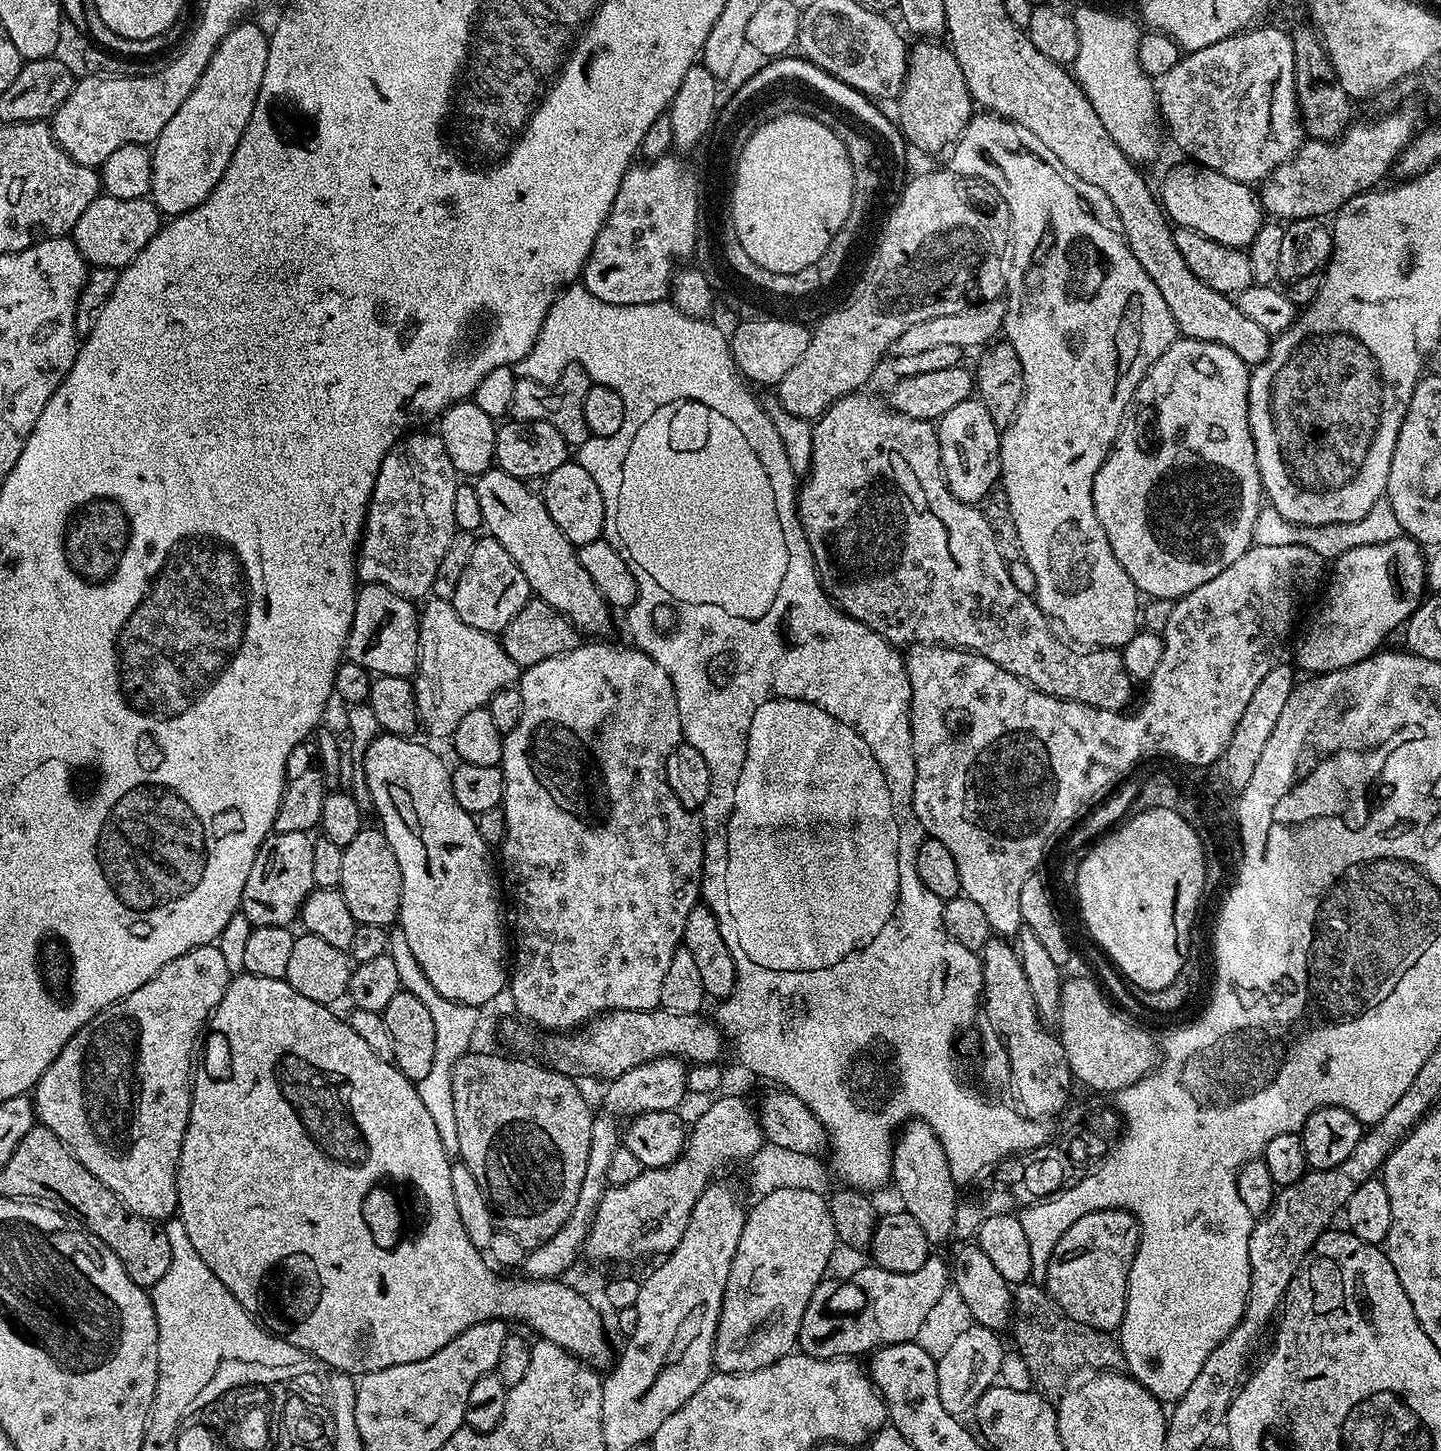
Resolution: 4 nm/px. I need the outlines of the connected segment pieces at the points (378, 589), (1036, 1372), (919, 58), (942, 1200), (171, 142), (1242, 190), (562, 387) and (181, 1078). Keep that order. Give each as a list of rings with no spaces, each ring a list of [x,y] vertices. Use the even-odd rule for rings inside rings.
[[[367,584],[357,591],[346,656],[376,676],[407,676],[416,671],[420,645],[420,613],[411,599],[380,584]]]
[[[1025,1282],[1015,1285],[1014,1288],[1014,1319],[1010,1324],[1010,1333],[1016,1339],[1016,1348],[1024,1359],[1030,1375],[1036,1379],[1035,1387],[1045,1393],[1059,1393],[1065,1387],[1064,1383],[1071,1378],[1075,1372],[1083,1368],[1088,1370],[1116,1370],[1121,1367],[1122,1357],[1120,1355],[1119,1343],[1109,1333],[1100,1332],[1097,1328],[1086,1326],[1077,1320],[1071,1320],[1057,1304],[1052,1301],[1051,1296],[1039,1283]]]
[[[932,38],[921,39],[909,47],[906,78],[895,104],[894,116],[900,133],[912,148],[920,152],[940,152],[960,139],[974,115],[974,101],[951,47],[944,45],[943,48]]]
[[[909,1120],[897,1135],[892,1149],[891,1183],[900,1191],[903,1211],[909,1212],[922,1226],[929,1245],[953,1239],[956,1230],[957,1181],[950,1174],[948,1159],[936,1131],[924,1120]]]
[[[255,22],[237,23],[214,50],[206,70],[202,70],[202,78],[198,78],[198,86],[190,90],[190,98],[186,98],[186,102],[178,106],[174,118],[170,118],[166,126],[162,126],[162,134],[158,134],[151,145],[150,199],[165,217],[181,216],[183,212],[194,210],[194,206],[198,206],[216,189],[222,174],[226,174],[226,166],[230,166],[230,158],[234,158],[234,150],[250,122],[250,114],[254,114],[258,90],[262,90],[262,74],[266,74],[268,57],[268,37]]]
[[[1195,162],[1176,164],[1164,176],[1164,185],[1158,188],[1158,199],[1171,223],[1181,228],[1198,230],[1206,238],[1214,242],[1235,248],[1247,249],[1252,243],[1254,234],[1258,234],[1266,213],[1258,199],[1257,193],[1249,185],[1238,182],[1234,178],[1226,178],[1226,174],[1218,174],[1218,170],[1210,170]]]
[[[568,364],[562,370],[558,382],[553,384],[517,379],[514,398],[510,398],[511,419],[550,422],[550,426],[554,426],[554,430],[562,434],[562,438],[569,446],[579,446],[582,442],[586,442],[590,435],[586,418],[582,415],[582,402],[586,402],[586,390],[590,390],[592,385],[592,379],[580,364]]]
[[[215,943],[191,948],[186,954],[174,958],[174,962],[162,966],[162,970],[158,970],[158,974],[154,974],[154,978],[150,978],[150,982],[138,986],[138,990],[134,990],[134,994],[126,994],[126,998],[114,1002],[109,1008],[98,1013],[93,1020],[86,1022],[86,1026],[82,1026],[82,1030],[74,1033],[70,1042],[66,1042],[66,1046],[62,1046],[58,1058],[54,1058],[54,1062],[50,1062],[50,1066],[36,1083],[34,1103],[37,1121],[52,1131],[72,1151],[74,1158],[78,1158],[78,1162],[82,1162],[82,1166],[86,1166],[86,1170],[90,1170],[90,1174],[94,1174],[94,1178],[98,1178],[98,1182],[105,1184],[130,1211],[144,1216],[148,1220],[164,1222],[177,1215],[176,1171],[182,1154],[182,1142],[186,1134],[190,1106],[192,1105],[192,1082],[194,1079],[192,1051],[195,1048],[197,1051],[198,1041],[205,1031],[212,1011],[216,1009],[218,1002],[222,1002],[222,998],[226,994],[229,979],[230,973],[226,966],[226,958],[222,958],[222,950]]]

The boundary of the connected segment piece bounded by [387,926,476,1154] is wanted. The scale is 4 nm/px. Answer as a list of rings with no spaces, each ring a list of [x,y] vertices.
[[[398,926],[388,928],[387,955],[394,958],[394,966],[398,966],[398,978],[403,991],[414,994],[426,1002],[426,1010],[430,1010],[430,1018],[434,1021],[434,1066],[430,1066],[430,1074],[422,1078],[417,1084],[418,1098],[430,1110],[430,1118],[434,1118],[434,1126],[438,1126],[438,1136],[446,1146],[449,1154],[459,1153],[458,1146],[458,1117],[454,1114],[454,1086],[452,1085],[452,1065],[458,1062],[473,1047],[472,1035],[476,1032],[476,1020],[468,1016],[469,1009],[463,1004],[453,1004],[438,994],[434,986],[430,986],[430,978],[414,958],[414,950],[410,950],[410,942],[406,942],[406,934]]]

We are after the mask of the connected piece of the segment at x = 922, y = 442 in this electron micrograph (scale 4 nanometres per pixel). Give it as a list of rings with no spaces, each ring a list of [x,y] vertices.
[[[857,390],[836,400],[815,421],[812,429],[812,468],[808,475],[803,477],[798,488],[796,498],[796,515],[800,518],[800,524],[804,528],[806,538],[810,542],[812,557],[816,563],[816,572],[820,575],[820,584],[824,593],[836,603],[841,612],[850,618],[870,626],[882,638],[886,638],[893,646],[911,646],[914,644],[931,644],[945,648],[965,648],[968,652],[976,652],[979,656],[990,658],[1002,670],[1010,670],[1018,678],[1028,681],[1039,692],[1045,692],[1048,696],[1056,696],[1059,700],[1077,700],[1083,704],[1089,704],[1102,710],[1119,712],[1127,709],[1133,703],[1132,687],[1134,681],[1124,668],[1123,655],[1114,648],[1093,647],[1091,650],[1075,652],[1071,643],[1063,644],[1056,640],[1052,633],[1053,625],[1031,595],[1028,596],[1012,581],[1008,573],[1008,564],[1000,553],[1000,544],[996,541],[996,532],[992,524],[979,511],[975,504],[963,504],[958,498],[954,498],[948,489],[948,483],[944,480],[944,471],[940,465],[940,451],[938,450],[938,438],[936,437],[936,424],[930,420],[910,418],[901,412],[895,412],[891,404],[871,396],[868,390]]]

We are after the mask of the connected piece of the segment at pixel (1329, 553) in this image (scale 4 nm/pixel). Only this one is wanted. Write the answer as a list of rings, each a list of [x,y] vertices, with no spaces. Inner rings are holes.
[[[1382,498],[1366,510],[1358,522],[1334,522],[1333,524],[1295,524],[1289,520],[1284,520],[1282,514],[1269,503],[1265,503],[1258,510],[1258,518],[1254,522],[1253,541],[1262,546],[1290,546],[1301,544],[1310,546],[1314,554],[1318,554],[1326,562],[1334,562],[1346,550],[1352,550],[1354,546],[1372,546],[1382,542],[1390,542],[1394,538],[1401,536],[1400,523],[1394,514],[1387,498]]]

